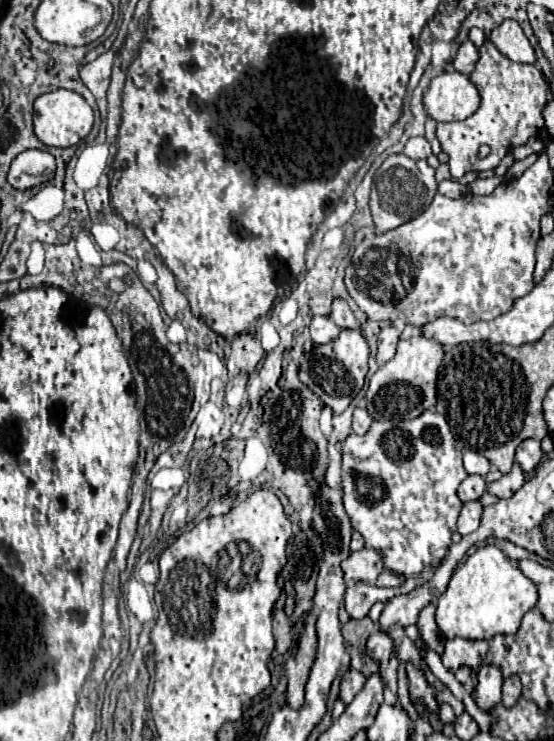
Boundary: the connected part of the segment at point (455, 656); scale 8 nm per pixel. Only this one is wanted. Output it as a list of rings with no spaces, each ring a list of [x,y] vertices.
[[[454,638],[446,642],[442,662],[448,670],[458,670],[460,666],[470,666],[478,668],[488,652],[488,642],[486,640],[464,640],[464,638]]]

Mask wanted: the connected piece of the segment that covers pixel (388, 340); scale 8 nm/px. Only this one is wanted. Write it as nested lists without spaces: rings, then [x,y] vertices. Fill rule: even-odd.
[[[388,326],[380,332],[380,336],[378,336],[378,354],[376,354],[378,366],[386,364],[396,354],[398,338],[400,338],[400,332],[394,326]]]

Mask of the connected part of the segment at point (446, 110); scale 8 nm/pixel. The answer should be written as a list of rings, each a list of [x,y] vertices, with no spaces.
[[[446,70],[432,78],[428,90],[422,98],[424,110],[436,122],[464,120],[474,114],[480,106],[480,94],[468,76]]]

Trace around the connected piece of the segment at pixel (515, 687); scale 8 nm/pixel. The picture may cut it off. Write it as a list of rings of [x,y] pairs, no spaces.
[[[516,676],[506,678],[504,680],[504,686],[502,686],[502,704],[504,706],[514,706],[516,700],[520,698],[520,694],[522,694],[520,678],[516,678]]]

